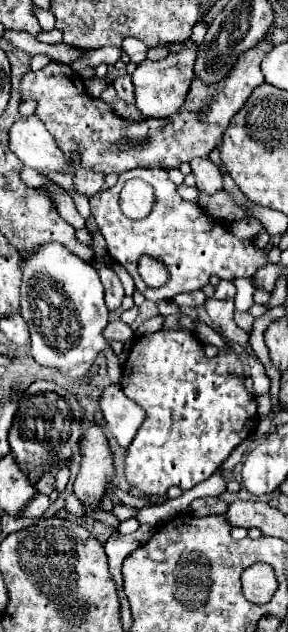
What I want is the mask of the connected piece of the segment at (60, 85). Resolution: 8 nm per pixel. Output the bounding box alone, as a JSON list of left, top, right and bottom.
[20,35,272,175]

